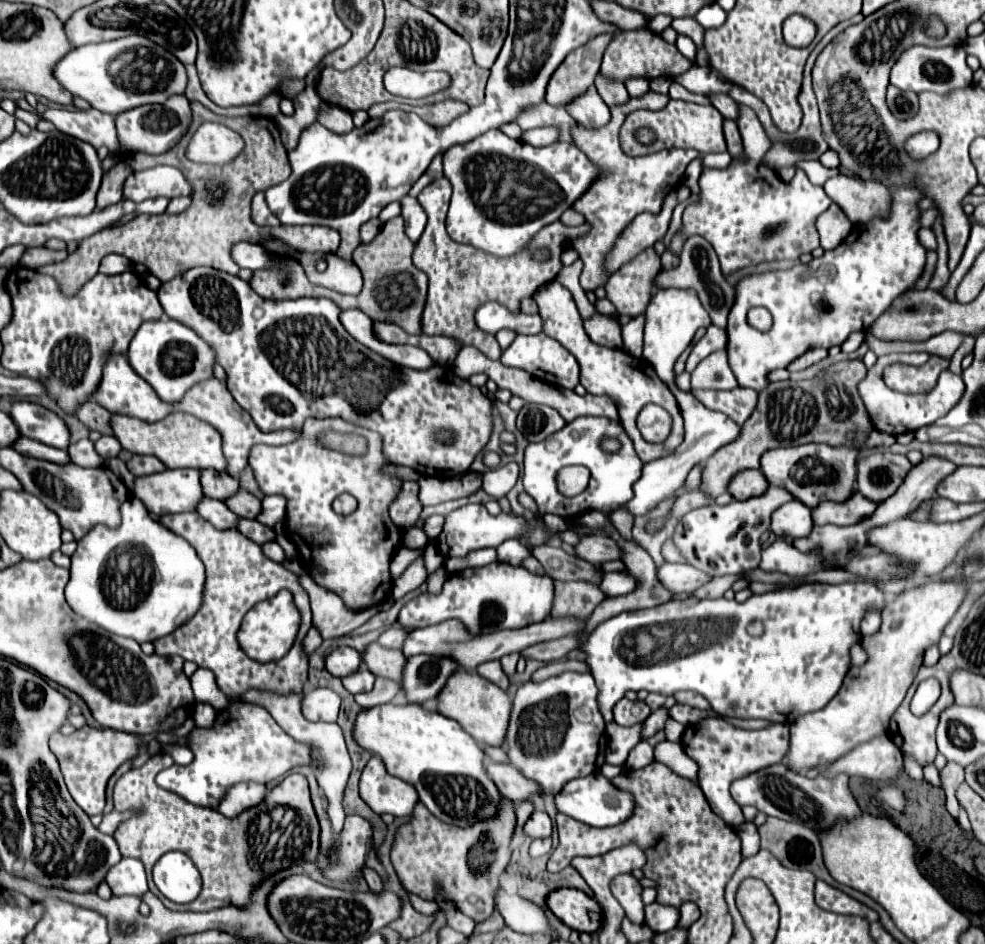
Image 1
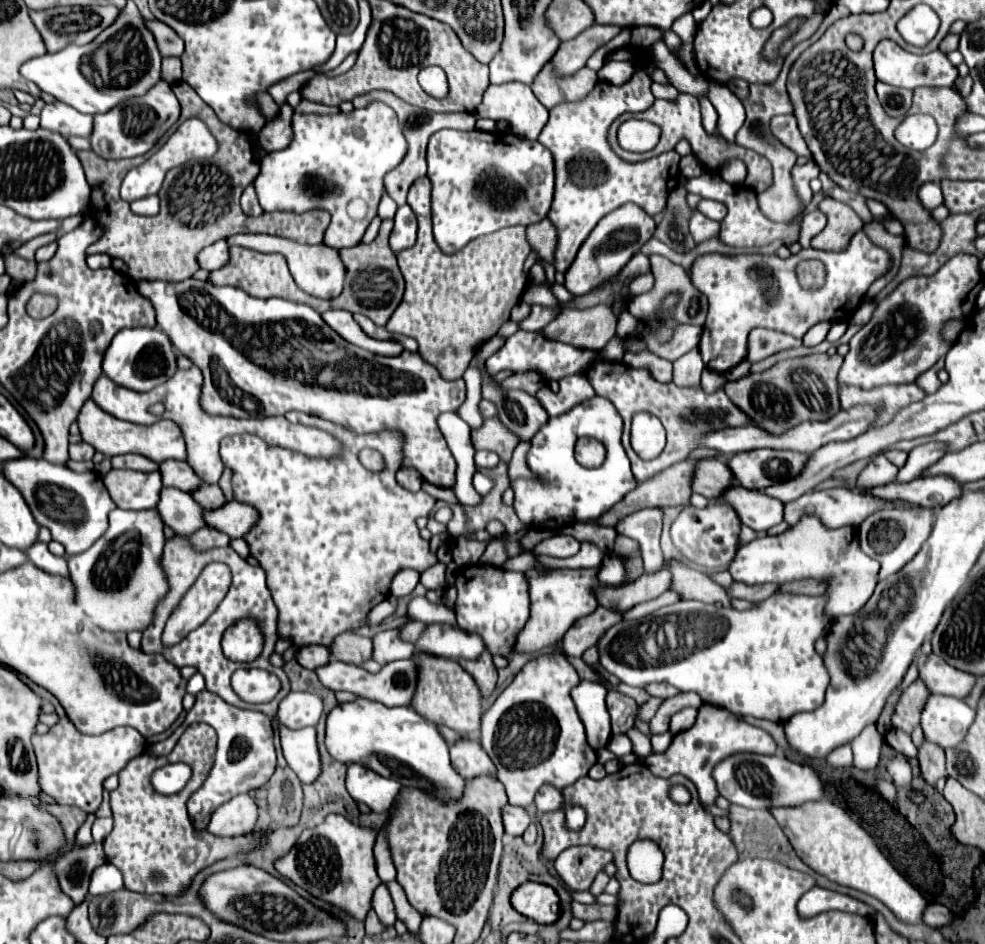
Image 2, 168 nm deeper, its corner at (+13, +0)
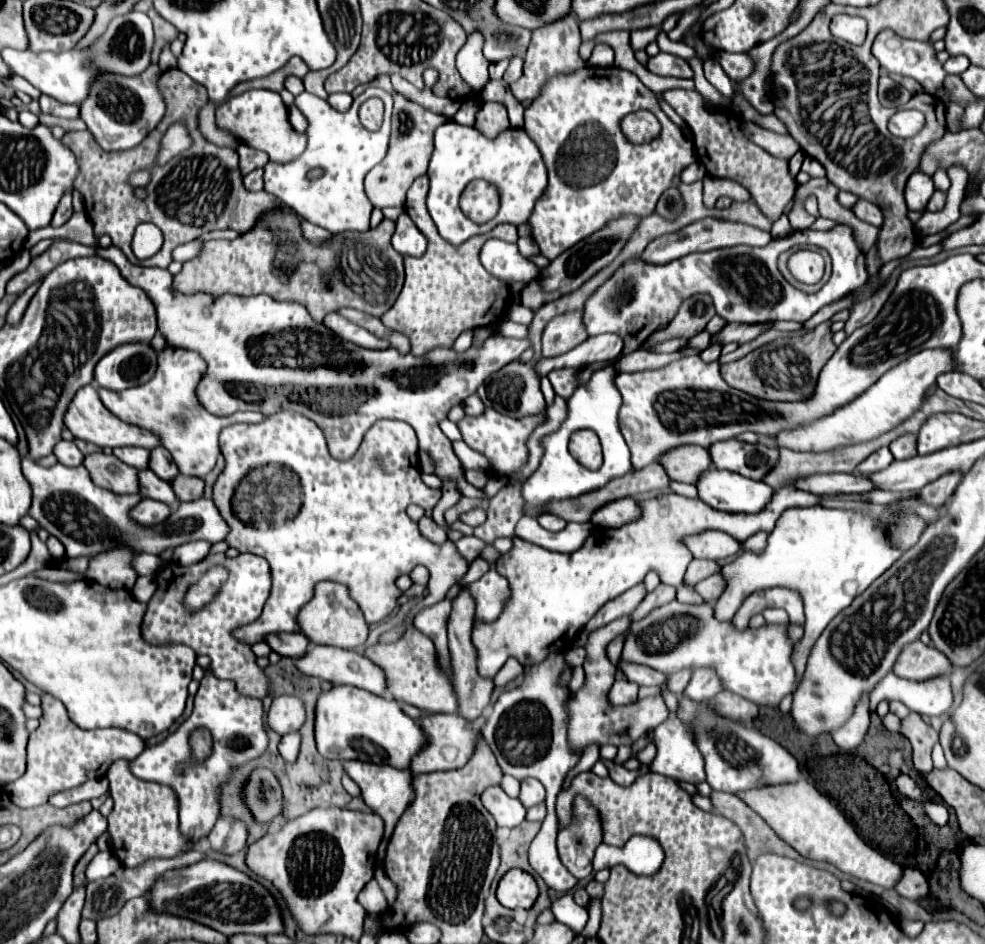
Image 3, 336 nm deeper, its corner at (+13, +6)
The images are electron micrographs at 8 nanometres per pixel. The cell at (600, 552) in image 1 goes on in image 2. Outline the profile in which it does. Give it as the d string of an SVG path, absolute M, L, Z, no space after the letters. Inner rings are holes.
M556 534L552 538L542 540L532 552L546 554L552 558L570 558L580 552L580 542L568 534Z

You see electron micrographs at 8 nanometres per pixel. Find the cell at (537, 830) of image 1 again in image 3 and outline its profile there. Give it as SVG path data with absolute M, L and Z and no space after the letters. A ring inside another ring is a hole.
M500 786L486 788L480 794L480 800L482 800L484 808L494 816L498 826L514 828L514 826L522 824L522 820L526 816L526 808L520 806L520 802L516 798L510 798Z

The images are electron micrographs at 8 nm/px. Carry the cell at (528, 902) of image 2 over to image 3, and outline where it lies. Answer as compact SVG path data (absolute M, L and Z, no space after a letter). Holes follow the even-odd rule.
M520 868L508 870L498 882L496 898L506 908L528 910L536 902L536 896L538 896L538 886L534 878Z

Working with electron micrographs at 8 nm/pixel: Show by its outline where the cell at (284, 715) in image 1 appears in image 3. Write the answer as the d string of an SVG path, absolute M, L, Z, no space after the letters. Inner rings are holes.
M292 732L292 734L282 736L282 740L280 740L280 744L278 744L278 752L280 752L280 756L282 756L286 762L294 762L294 760L296 760L298 748L300 748L300 734L298 734L298 732Z

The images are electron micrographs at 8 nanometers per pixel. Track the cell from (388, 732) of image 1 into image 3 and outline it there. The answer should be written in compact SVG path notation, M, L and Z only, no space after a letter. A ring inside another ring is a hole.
M332 686L328 692L322 692L318 696L314 738L318 752L328 760L364 760L374 764L388 764L394 768L408 768L412 756L418 754L418 750L422 750L426 742L420 726L400 710L396 700L386 700L352 686Z

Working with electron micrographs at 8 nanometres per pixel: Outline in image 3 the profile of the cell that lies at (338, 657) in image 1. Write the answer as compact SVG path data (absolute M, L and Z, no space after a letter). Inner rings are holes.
M278 632L278 634L268 634L264 642L280 656L288 658L300 658L306 648L308 648L308 638L300 632Z

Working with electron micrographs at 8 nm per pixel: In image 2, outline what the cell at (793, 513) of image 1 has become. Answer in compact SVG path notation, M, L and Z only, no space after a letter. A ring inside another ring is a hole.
M734 486L724 494L722 502L724 500L736 508L742 524L750 526L756 532L766 532L784 520L784 504L780 504L780 500L760 496L760 490Z

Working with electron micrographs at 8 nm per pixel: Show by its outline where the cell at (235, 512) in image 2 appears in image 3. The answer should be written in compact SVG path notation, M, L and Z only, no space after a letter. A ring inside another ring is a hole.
M24 458L22 472L32 486L32 506L28 514L40 524L40 528L44 528L48 534L56 536L64 544L68 558L98 556L104 550L108 552L116 548L118 544L130 548L134 554L162 554L168 548L176 548L180 544L196 540L216 544L228 534L228 524L224 522L210 498L180 502L166 522L154 526L140 526L136 520L130 518L130 510L142 500L142 496L116 496L96 486L84 466L66 468L62 464L54 464L50 468L42 468L34 460Z

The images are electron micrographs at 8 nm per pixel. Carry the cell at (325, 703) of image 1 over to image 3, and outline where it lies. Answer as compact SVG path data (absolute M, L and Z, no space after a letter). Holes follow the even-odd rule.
M278 696L268 710L268 726L280 736L296 732L304 724L304 704L296 696Z

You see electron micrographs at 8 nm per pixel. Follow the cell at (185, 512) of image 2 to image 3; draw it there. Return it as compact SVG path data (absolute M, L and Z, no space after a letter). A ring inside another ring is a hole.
M140 470L138 472L138 482L140 482L140 494L144 494L144 498L152 498L152 500L160 500L168 506L176 506L176 496L174 490L170 486L170 482L160 480L152 470Z

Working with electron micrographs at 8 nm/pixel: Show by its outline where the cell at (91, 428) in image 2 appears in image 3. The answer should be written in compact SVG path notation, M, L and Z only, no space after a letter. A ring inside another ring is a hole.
M88 384L84 388L80 388L72 402L68 404L66 408L66 414L64 414L64 424L66 428L76 436L76 438L82 438L86 442L92 442L100 448L118 448L118 446L142 446L146 450L152 450L156 446L160 446L160 440L156 436L152 436L152 432L144 430L144 428L138 428L138 426L132 426L132 424L126 424L122 420L118 420L110 410L104 410L104 404L100 402L98 398L98 390Z

